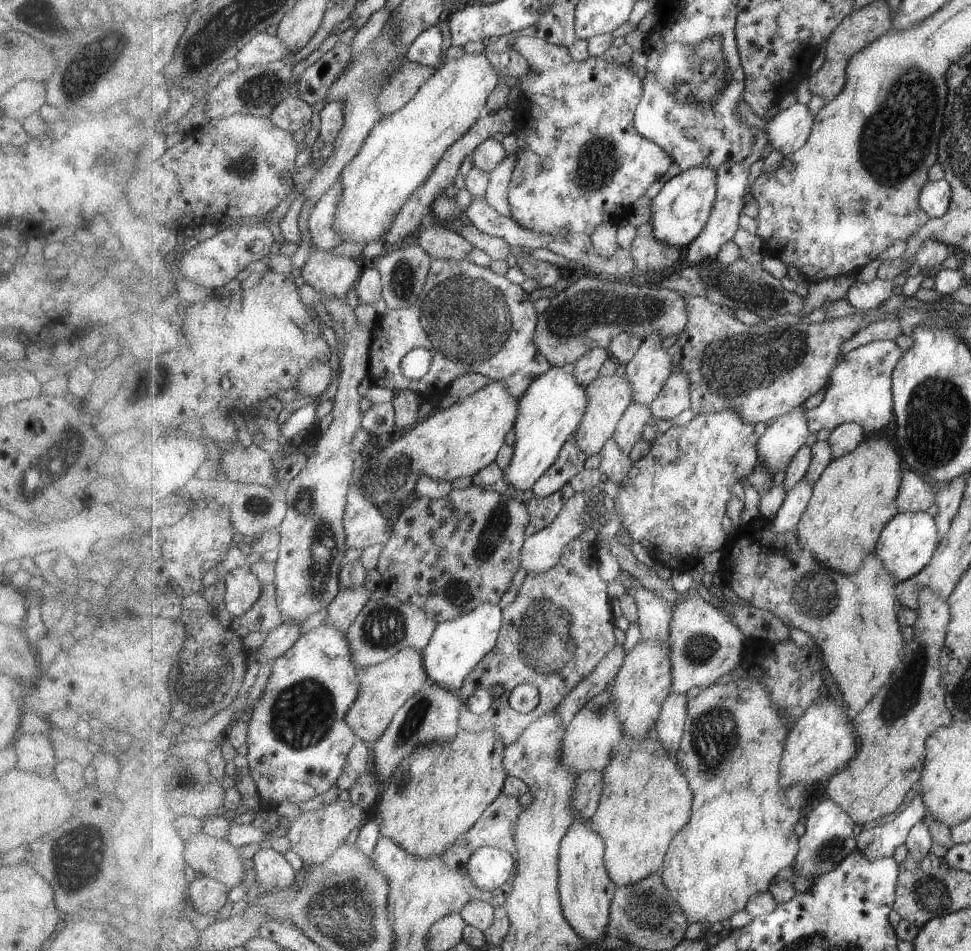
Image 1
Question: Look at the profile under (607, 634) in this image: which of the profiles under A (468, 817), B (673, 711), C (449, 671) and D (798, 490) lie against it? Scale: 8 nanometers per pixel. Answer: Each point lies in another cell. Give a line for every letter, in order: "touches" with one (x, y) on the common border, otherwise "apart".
A: touches (487, 730)
B: apart
C: touches (488, 653)
D: apart

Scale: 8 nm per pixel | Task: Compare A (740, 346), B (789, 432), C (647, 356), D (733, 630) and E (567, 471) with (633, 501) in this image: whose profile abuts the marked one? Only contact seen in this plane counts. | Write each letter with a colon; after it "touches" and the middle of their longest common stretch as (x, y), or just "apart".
A: touches (728, 408)
B: touches (758, 451)
C: apart
D: apart
E: apart

